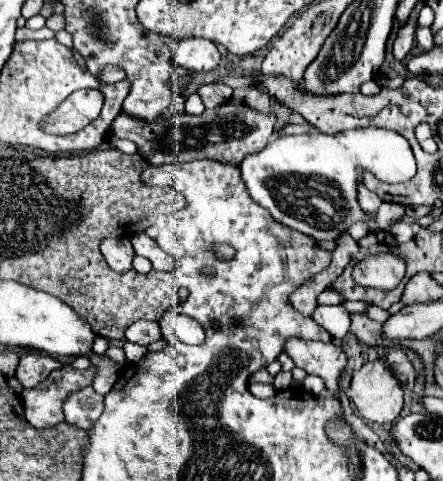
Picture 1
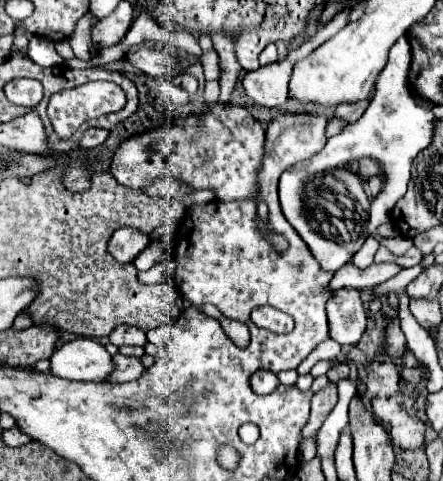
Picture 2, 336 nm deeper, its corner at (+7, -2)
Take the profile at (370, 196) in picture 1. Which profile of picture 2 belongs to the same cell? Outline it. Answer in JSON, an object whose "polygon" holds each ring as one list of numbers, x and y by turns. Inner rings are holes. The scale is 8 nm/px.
{"polygon":[[367,236,365,244,363,244,363,246,357,250,357,254,353,256,355,264,357,264,359,268,367,268,369,264,373,264,373,256,375,256,377,248,379,248,379,242,375,240,375,236]]}

